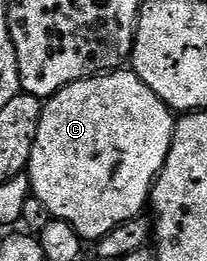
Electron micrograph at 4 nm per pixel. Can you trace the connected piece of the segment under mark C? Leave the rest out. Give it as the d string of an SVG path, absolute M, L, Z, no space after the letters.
M133 70L124 71L108 71L105 74L91 76L89 80L72 82L68 86L61 88L55 96L49 97L43 103L40 126L36 130L36 142L32 146L32 158L30 159L28 175L33 199L44 202L44 206L50 211L53 219L63 220L71 224L78 232L78 235L86 242L90 242L90 240L91 242L97 242L102 237L107 236L113 228L120 226L120 222L143 215L144 210L142 210L142 207L144 209L147 207L150 191L154 189L154 181L162 173L162 167L168 158L168 150L172 146L174 125L176 123L175 113Z

